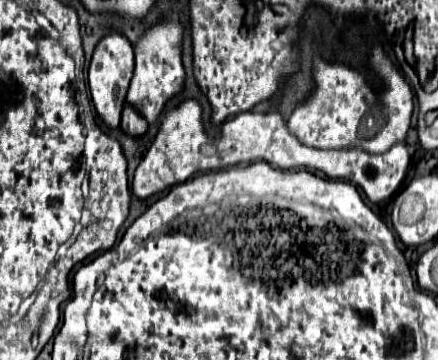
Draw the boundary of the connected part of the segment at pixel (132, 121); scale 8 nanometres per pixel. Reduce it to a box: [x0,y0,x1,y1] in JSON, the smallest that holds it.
[121,103,147,135]

